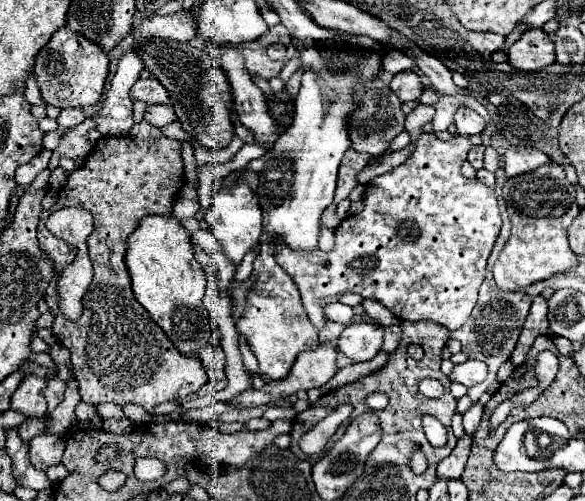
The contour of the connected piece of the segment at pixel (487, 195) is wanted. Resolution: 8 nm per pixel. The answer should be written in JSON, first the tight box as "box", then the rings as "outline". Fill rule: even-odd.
{"box":[272,133,502,331],"outline":[[[424,133],[416,141],[416,149],[406,163],[366,185],[364,209],[358,215],[348,215],[336,227],[336,245],[332,251],[294,251],[286,247],[282,239],[272,237],[276,263],[298,285],[308,319],[316,329],[328,323],[324,307],[340,301],[346,291],[380,301],[402,321],[436,321],[450,331],[466,323],[478,301],[478,287],[484,279],[486,261],[502,227],[494,189],[478,179],[466,179],[460,173],[470,147],[466,135],[440,141],[434,133]]]}

